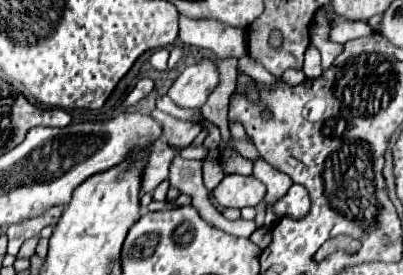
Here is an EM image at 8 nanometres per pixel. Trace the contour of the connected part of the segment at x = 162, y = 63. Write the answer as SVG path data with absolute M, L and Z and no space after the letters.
M155 50L153 54L151 54L151 58L149 58L149 62L151 62L151 66L155 68L155 70L165 70L167 68L167 58L169 58L169 50Z

